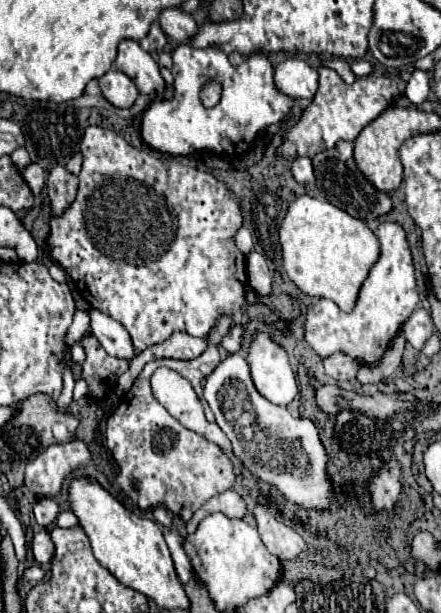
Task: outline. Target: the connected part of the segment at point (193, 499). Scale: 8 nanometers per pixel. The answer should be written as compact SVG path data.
M219 317L215 329L209 333L207 341L207 349L197 357L197 359L191 359L191 361L177 361L177 359L153 359L151 363L147 363L141 371L141 375L135 379L133 387L129 389L129 393L125 395L123 403L115 409L115 413L107 419L107 429L105 429L105 447L109 449L113 461L117 463L119 467L119 473L117 473L117 485L141 507L141 509L149 509L149 507L165 507L165 509L171 509L175 515L179 515L183 521L189 521L189 517L211 497L227 491L233 487L235 483L235 473L233 473L233 463L229 461L229 457L213 443L209 443L205 437L193 433L193 431L187 431L175 417L171 417L165 407L153 397L153 391L149 387L149 377L151 373L165 365L165 367L171 367L175 369L179 375L183 375L185 379L191 381L195 393L203 399L201 395L201 381L213 373L213 369L219 365L221 357L219 357L219 351L217 351L217 343L223 339L223 335L229 331L231 327L231 317Z

